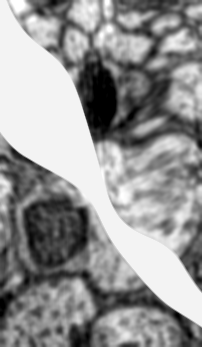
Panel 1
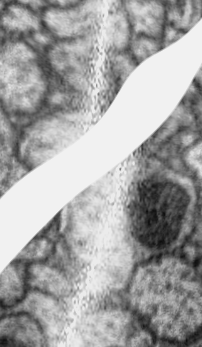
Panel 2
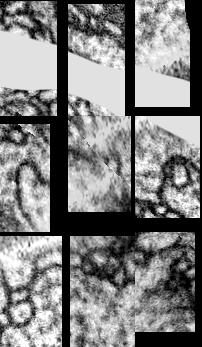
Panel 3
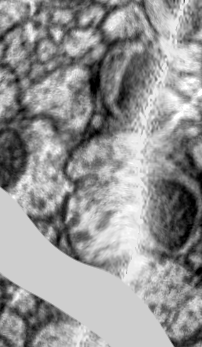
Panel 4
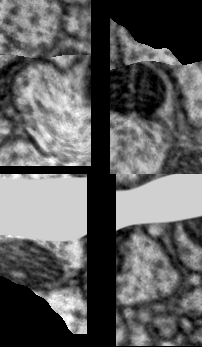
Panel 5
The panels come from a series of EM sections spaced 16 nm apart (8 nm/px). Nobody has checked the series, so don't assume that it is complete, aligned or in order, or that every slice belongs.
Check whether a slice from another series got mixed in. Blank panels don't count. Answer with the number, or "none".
3

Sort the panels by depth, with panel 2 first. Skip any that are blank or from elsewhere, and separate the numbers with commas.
2, 4, 1, 5

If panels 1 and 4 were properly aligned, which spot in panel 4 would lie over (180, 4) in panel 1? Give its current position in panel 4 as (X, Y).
(77, 5)

